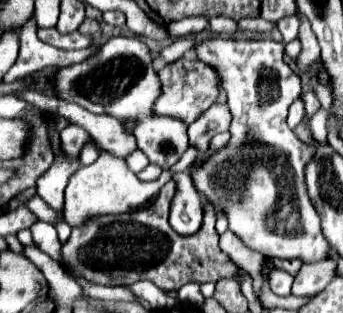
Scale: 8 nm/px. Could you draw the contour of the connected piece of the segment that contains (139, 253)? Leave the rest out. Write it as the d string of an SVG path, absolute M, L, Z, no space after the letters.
M176 183L162 187L158 197L136 211L122 215L102 215L72 229L70 239L62 245L66 263L70 263L82 277L100 285L130 285L148 279L162 291L180 289L186 283L208 283L210 279L230 277L240 283L236 275L238 265L218 247L218 233L214 229L214 209L204 201L204 223L196 235L182 237L168 223L168 209L176 193Z

